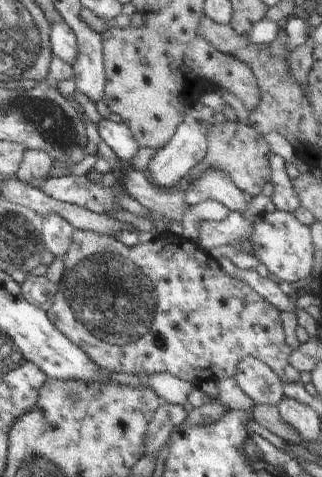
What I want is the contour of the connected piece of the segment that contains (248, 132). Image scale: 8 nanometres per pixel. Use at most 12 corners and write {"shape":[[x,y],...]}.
{"shape":[[239,121],[208,124],[196,171],[222,169],[250,198],[269,181],[268,144]]}

